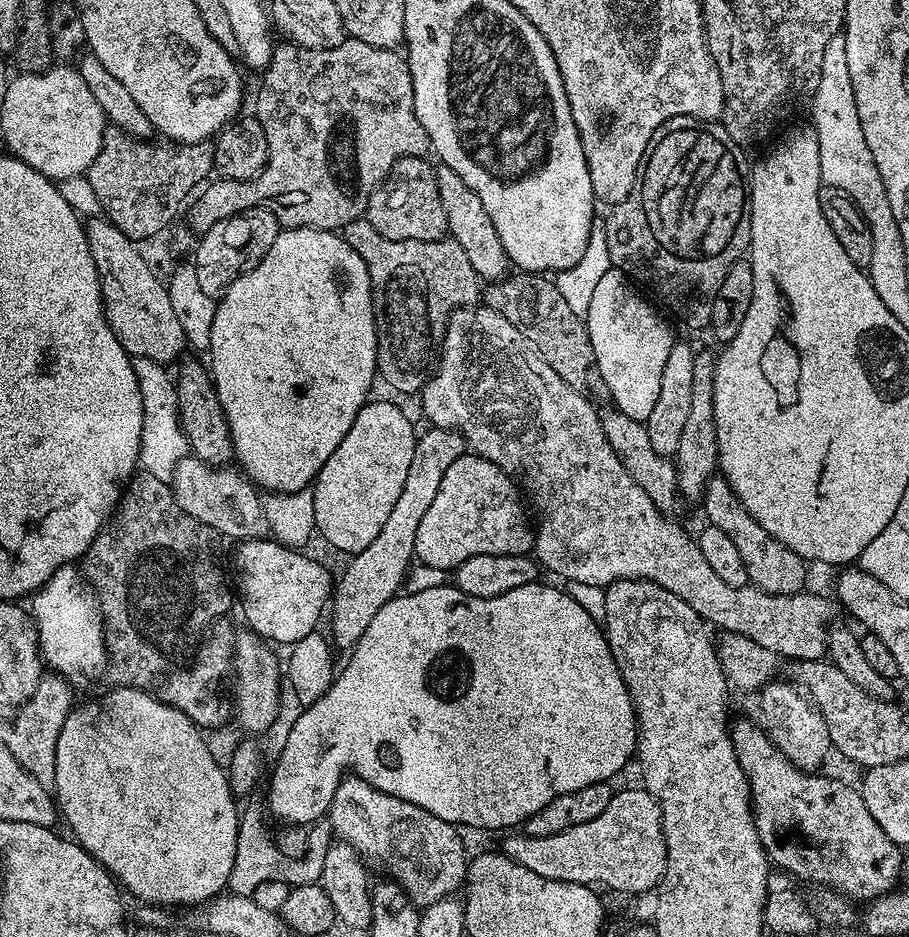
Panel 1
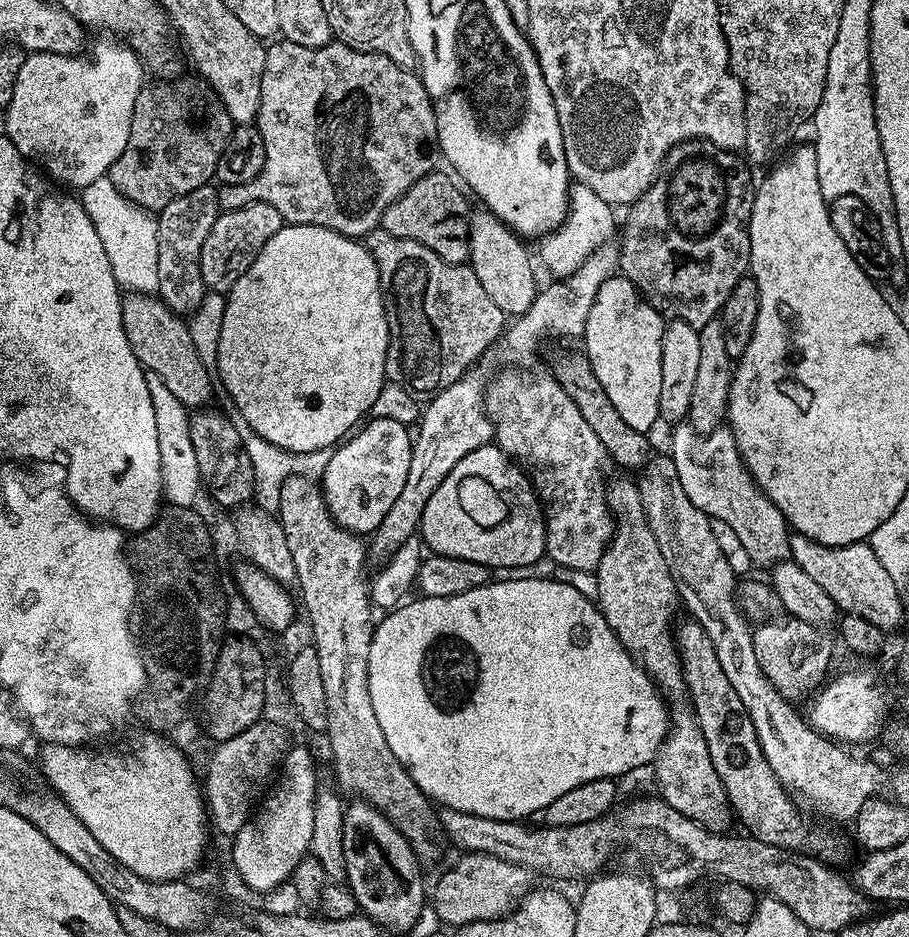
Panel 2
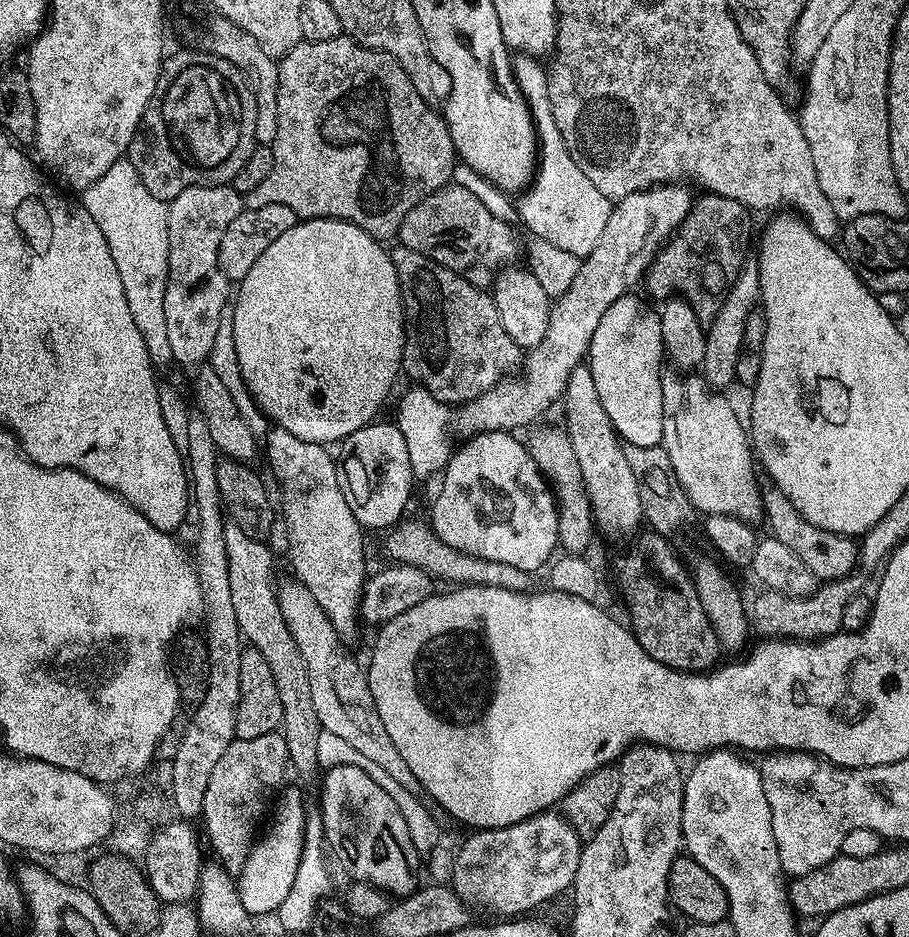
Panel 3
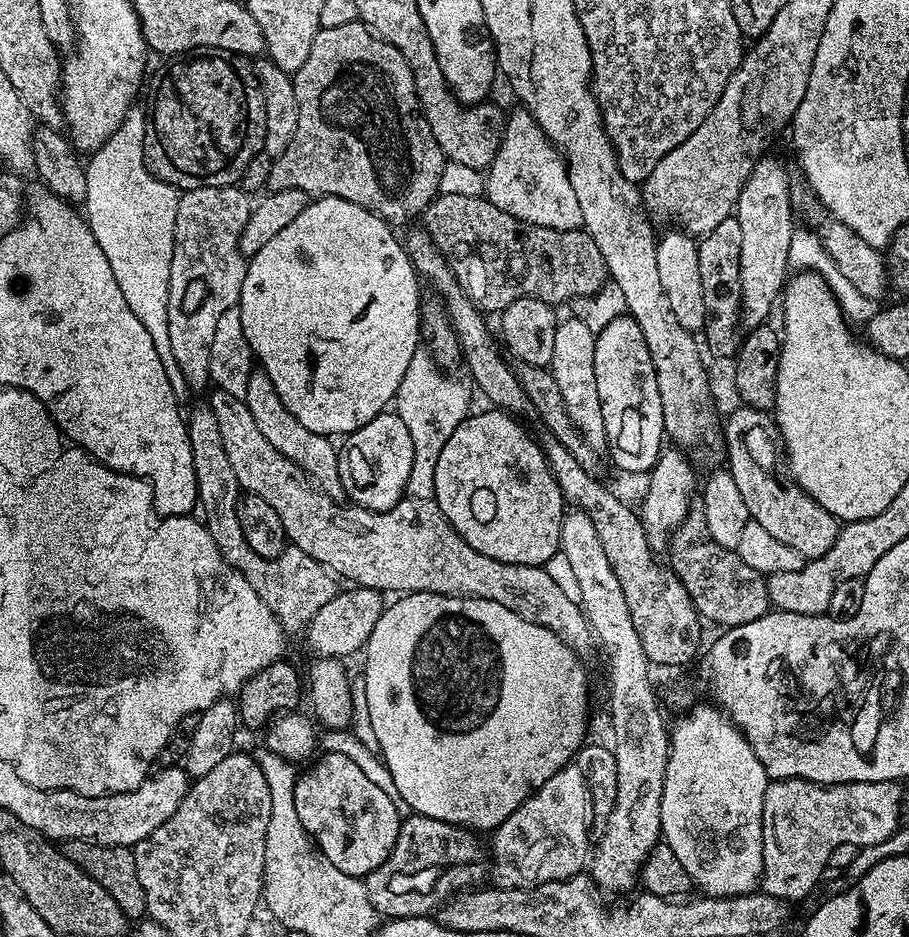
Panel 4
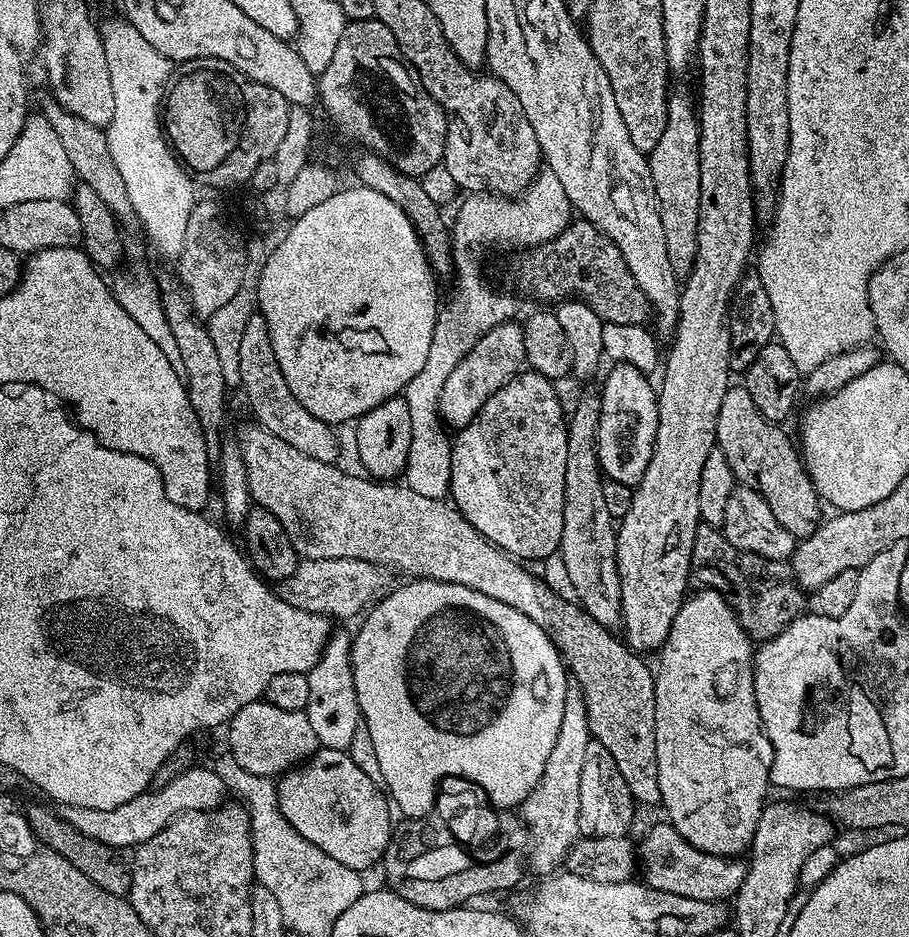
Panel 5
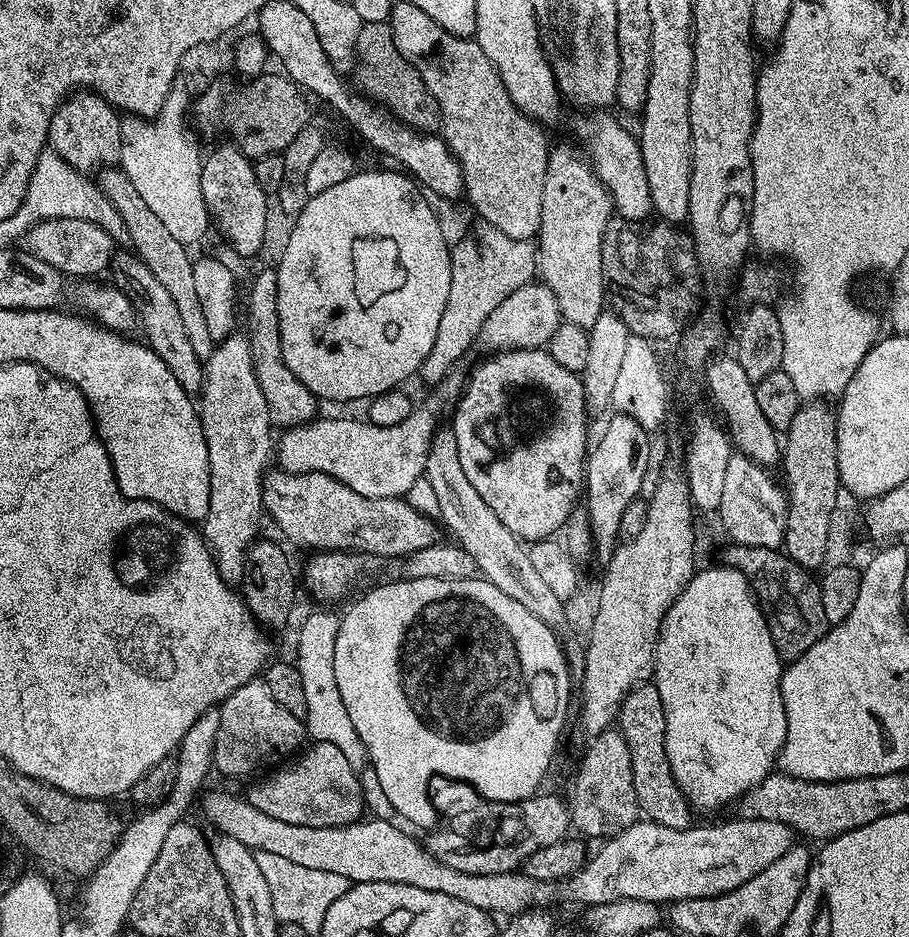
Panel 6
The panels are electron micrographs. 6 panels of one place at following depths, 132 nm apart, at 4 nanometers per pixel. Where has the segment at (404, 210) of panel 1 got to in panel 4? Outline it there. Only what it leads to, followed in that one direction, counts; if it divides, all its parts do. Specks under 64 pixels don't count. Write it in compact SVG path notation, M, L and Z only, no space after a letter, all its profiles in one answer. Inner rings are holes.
M437 195L422 213L422 226L454 270L462 290L485 314L499 314L518 298L531 296L560 306L563 300L595 296L609 279L602 250L594 246L589 232L527 224L498 210L484 196Z

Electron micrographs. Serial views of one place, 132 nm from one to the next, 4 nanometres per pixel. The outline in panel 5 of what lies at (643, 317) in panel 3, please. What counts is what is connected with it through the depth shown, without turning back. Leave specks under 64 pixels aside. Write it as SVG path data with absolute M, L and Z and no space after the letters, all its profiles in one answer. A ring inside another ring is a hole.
M619 362L611 365L604 389L598 392L600 398L600 421L596 453L600 459L601 473L607 479L623 484L635 485L646 474L650 454L654 450L658 430L657 389L645 373L634 366Z

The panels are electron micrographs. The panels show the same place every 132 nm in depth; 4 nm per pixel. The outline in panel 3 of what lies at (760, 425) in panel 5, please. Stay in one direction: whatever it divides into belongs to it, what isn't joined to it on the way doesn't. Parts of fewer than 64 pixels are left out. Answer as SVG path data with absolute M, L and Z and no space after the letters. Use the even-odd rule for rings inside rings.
M775 486L769 487L769 489L764 492L764 510L766 524L772 527L769 528L771 535L775 536L778 542L790 546L790 550L794 550L794 554L798 554L798 558L802 558L802 562L806 562L806 567L814 573L817 581L832 582L828 580L836 580L839 576L846 575L852 567L857 567L858 544L853 537L822 530L818 526L806 522L806 518L802 518L802 514L798 514L794 502L790 502L790 498L786 498L786 494L782 494Z

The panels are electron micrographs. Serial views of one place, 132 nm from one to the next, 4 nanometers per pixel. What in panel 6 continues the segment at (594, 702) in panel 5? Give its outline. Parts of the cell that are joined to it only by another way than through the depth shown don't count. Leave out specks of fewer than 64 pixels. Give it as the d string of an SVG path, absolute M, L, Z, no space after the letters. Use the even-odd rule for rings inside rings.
M269 471L264 477L264 510L269 517L272 515L290 543L316 552L363 552L377 558L404 558L438 540L437 521L414 510L407 499L366 498L321 472ZM645 682L632 689L632 693L620 707L618 727L626 738L626 746L630 746L634 794L638 798L641 813L662 826L689 827L693 823L694 809L676 785L676 779L670 770L666 756L666 714L662 710L662 698L655 683Z

